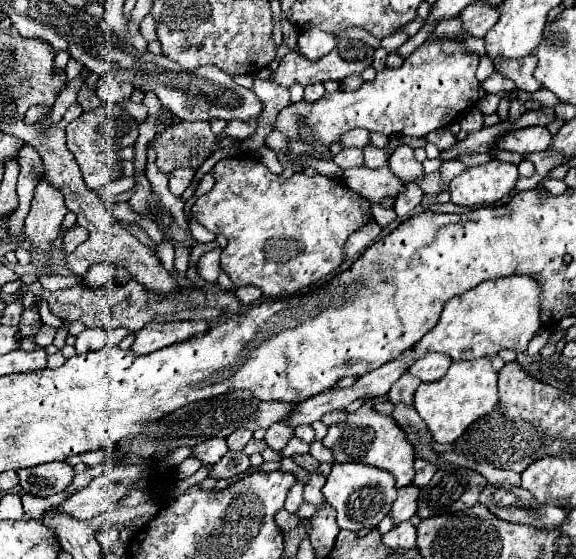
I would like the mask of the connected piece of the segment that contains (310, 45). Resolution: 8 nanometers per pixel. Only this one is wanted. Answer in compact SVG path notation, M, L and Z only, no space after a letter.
M306 28L298 38L298 50L304 58L308 58L310 62L316 62L328 52L332 52L336 42L338 42L336 36L328 36L320 28Z

